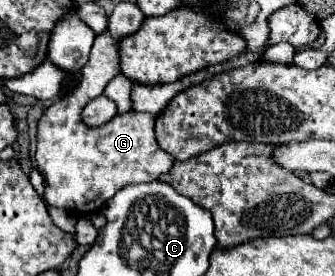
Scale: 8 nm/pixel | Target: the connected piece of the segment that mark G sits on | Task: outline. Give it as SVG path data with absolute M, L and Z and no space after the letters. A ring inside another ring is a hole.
M108 33L98 35L90 53L90 61L80 70L81 80L74 89L72 95L62 97L60 101L52 103L44 115L38 121L38 149L36 149L36 165L38 171L42 173L46 185L44 185L44 201L50 207L60 207L78 215L86 215L86 213L94 213L100 211L102 205L122 187L126 185L134 185L134 183L150 183L154 179L158 179L162 173L166 173L172 165L172 157L168 153L164 153L154 137L154 121L156 117L152 113L138 113L138 111L130 111L124 115L114 117L112 121L108 121L106 125L98 127L98 129L90 129L82 123L80 113L82 109L88 105L88 101L92 101L94 97L98 97L106 83L120 73L118 67L118 49L116 49L116 39L110 37Z

